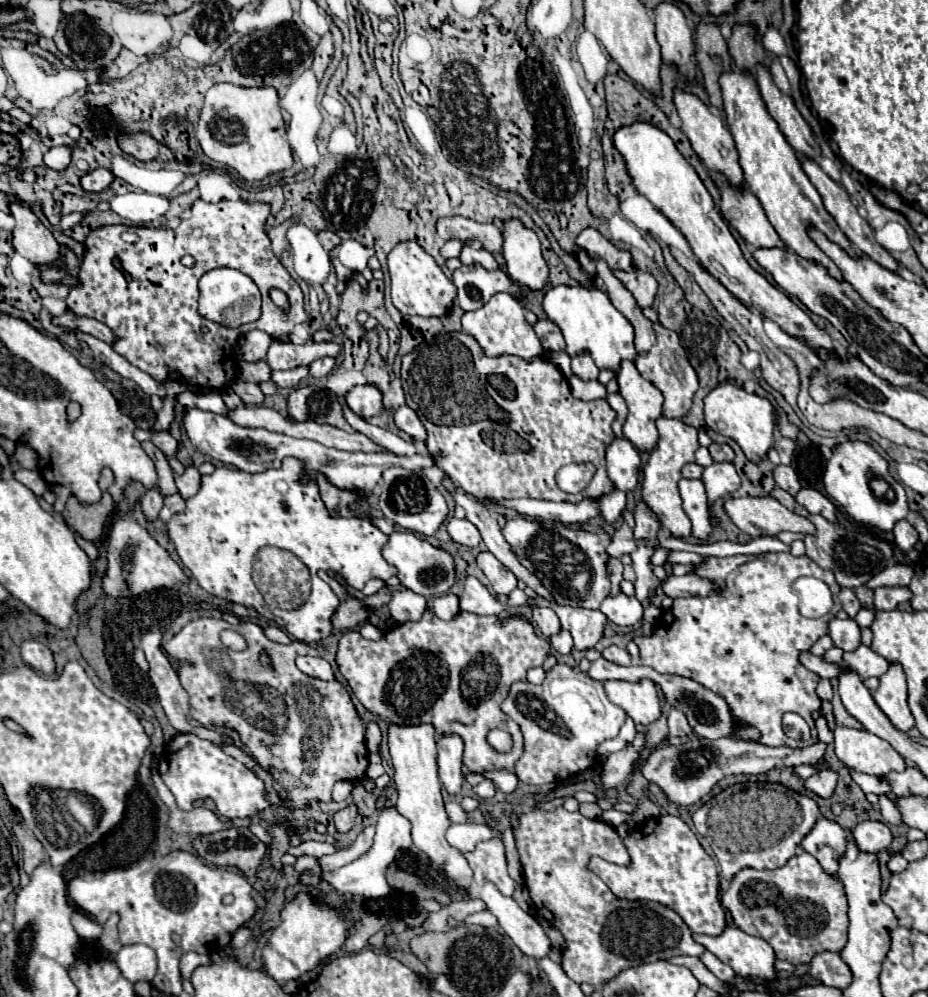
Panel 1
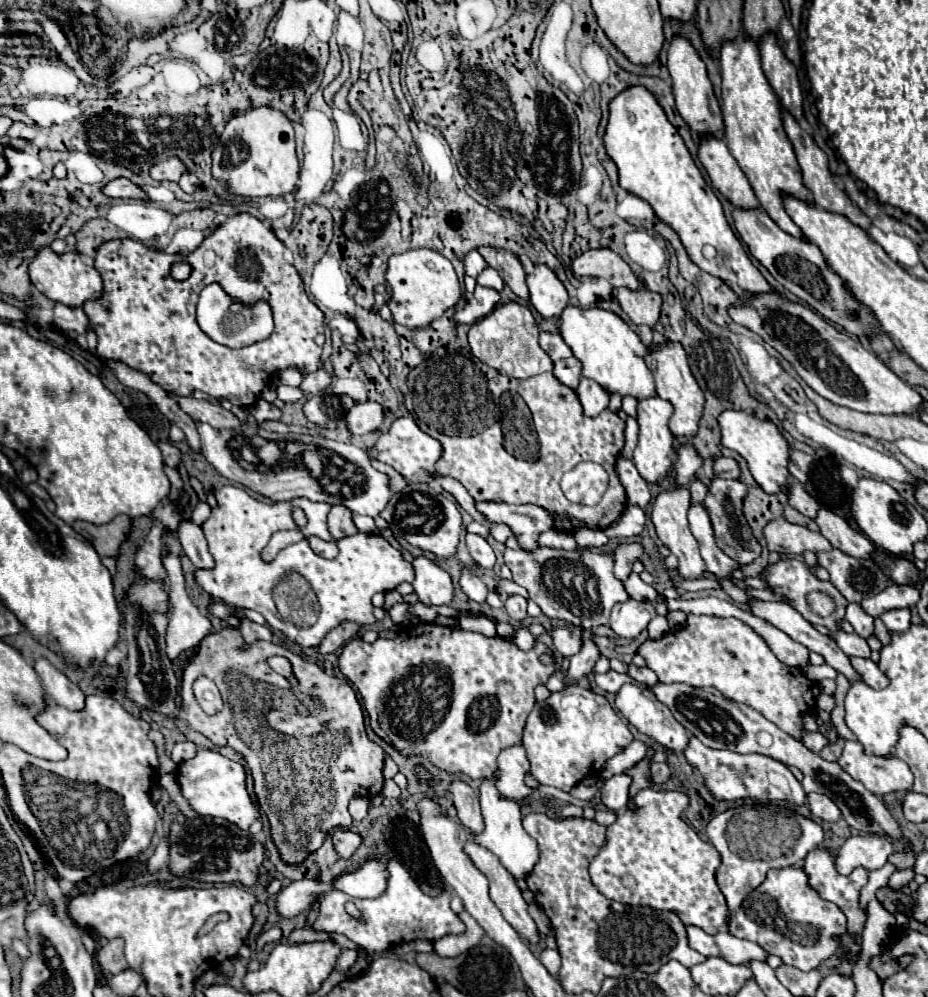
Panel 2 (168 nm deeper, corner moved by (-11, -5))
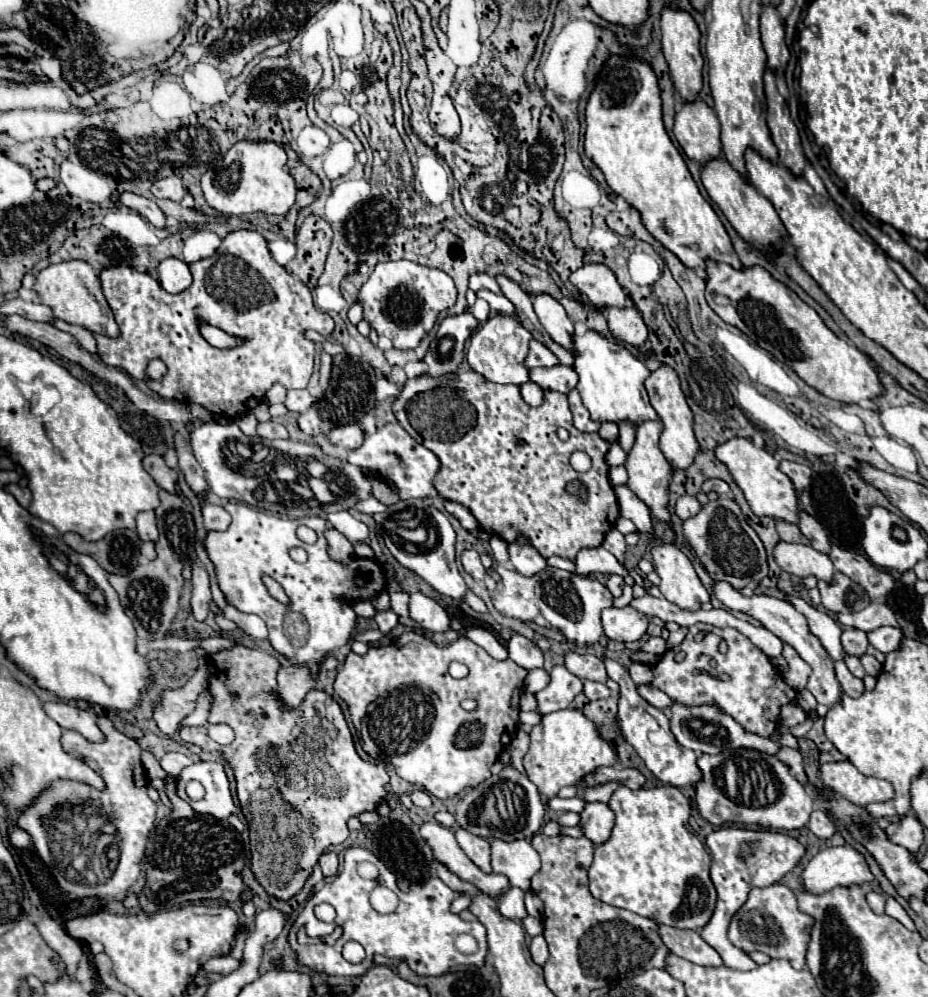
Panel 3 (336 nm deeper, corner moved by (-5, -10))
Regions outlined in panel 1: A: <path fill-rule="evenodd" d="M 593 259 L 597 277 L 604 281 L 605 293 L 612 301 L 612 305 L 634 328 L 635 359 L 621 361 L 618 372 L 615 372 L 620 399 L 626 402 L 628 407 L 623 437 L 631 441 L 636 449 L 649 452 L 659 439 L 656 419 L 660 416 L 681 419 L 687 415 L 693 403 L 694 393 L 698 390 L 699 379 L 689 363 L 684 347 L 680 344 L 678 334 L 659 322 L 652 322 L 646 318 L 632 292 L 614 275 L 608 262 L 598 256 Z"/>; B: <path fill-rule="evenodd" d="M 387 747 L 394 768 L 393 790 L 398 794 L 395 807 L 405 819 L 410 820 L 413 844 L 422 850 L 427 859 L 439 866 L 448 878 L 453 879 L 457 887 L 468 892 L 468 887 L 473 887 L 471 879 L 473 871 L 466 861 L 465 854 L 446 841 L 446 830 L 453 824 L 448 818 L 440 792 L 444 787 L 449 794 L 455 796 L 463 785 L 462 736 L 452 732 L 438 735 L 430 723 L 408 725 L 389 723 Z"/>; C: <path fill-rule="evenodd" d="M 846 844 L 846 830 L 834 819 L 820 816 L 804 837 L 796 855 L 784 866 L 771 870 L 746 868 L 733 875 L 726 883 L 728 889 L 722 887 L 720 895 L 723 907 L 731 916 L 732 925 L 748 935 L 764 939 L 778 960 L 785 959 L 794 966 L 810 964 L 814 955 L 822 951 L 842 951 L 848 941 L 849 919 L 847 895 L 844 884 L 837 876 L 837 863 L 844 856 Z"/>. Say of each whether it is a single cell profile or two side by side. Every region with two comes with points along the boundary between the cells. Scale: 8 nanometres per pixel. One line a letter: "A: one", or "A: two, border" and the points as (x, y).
A: two, border (633, 361), (637, 370), (660, 391), (663, 397), (661, 407), (663, 415)
B: two, border (438, 735), (435, 740), (436, 765), (438, 778), (443, 786)
C: two, border (800, 849), (809, 852), (826, 871), (836, 875)

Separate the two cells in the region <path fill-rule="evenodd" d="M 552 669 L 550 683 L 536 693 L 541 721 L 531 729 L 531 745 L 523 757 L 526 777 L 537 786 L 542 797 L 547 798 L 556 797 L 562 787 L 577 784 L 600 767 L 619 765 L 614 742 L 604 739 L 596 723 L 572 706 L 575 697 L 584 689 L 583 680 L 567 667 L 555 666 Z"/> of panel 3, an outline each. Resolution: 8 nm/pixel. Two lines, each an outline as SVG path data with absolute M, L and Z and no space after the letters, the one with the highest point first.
M555 666L550 671L550 683L536 693L540 716L572 706L575 697L584 689L583 680L568 671L567 667Z
M574 706L541 716L530 737L531 745L523 757L523 765L526 777L537 786L542 797L556 797L562 787L577 784L600 767L619 765L614 742L604 739L596 723Z

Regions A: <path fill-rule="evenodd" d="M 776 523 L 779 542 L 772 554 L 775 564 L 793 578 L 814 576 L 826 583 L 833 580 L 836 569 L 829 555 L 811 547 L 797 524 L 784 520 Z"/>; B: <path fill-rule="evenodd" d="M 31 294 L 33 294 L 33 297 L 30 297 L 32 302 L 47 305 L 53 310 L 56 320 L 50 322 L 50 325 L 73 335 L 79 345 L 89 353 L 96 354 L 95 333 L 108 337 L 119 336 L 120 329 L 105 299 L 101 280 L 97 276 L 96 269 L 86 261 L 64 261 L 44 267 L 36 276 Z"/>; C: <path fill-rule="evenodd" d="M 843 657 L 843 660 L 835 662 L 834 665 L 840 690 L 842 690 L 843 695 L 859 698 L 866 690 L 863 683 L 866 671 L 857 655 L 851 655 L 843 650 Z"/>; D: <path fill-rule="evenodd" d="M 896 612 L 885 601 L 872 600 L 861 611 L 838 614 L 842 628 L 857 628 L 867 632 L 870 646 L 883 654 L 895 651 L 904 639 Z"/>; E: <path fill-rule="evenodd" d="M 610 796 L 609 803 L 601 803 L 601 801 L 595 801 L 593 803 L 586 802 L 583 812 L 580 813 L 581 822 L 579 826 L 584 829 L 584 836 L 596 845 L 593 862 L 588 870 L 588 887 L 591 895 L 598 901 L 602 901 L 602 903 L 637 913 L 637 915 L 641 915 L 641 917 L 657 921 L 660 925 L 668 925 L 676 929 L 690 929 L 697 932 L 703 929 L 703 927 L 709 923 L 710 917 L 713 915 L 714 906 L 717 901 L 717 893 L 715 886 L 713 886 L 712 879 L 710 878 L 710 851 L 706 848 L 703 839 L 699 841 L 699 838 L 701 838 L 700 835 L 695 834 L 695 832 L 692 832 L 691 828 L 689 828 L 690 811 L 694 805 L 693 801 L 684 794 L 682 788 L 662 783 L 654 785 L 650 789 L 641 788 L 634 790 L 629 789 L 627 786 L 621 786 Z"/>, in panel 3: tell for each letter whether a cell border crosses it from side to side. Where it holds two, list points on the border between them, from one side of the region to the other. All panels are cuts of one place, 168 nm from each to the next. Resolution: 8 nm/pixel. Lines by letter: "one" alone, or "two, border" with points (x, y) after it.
A: two, border (779, 540), (794, 542), (809, 544)
B: two, border (56, 320), (62, 319), (69, 323), (80, 324), (93, 334)
C: two, border (842, 660), (855, 675), (862, 678)
D: two, border (897, 626), (883, 624), (867, 632)
E: two, border (608, 803), (608, 806), (614, 812), (613, 826), (609, 836), (596, 846)

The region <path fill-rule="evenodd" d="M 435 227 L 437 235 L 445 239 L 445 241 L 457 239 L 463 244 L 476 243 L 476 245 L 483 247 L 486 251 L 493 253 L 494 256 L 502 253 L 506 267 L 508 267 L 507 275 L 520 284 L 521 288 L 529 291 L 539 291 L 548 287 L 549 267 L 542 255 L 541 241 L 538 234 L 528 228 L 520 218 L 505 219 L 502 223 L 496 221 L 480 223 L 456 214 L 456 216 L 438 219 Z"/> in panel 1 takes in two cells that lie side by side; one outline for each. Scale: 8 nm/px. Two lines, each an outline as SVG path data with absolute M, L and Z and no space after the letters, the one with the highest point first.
M463 215L447 216L438 219L435 225L436 233L445 241L457 239L461 243L476 243L490 251L494 256L502 251L503 237L500 223L473 221Z
M520 218L505 219L501 226L502 255L509 277L529 291L546 289L549 267L542 255L538 234Z

